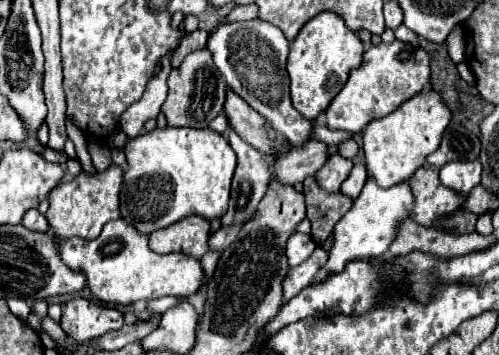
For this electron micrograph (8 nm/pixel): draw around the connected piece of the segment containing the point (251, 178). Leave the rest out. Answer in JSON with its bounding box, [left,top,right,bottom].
[220,131,270,227]

